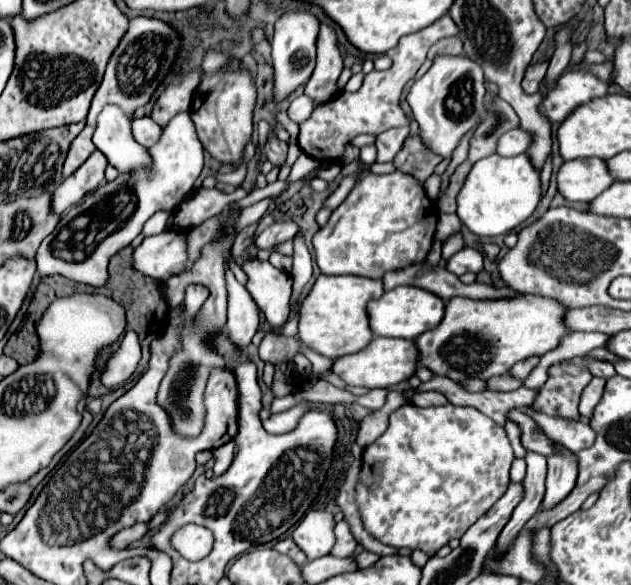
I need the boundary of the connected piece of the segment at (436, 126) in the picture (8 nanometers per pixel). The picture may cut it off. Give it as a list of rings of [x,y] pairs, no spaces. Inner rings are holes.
[[[437,57],[431,69],[413,83],[407,103],[419,123],[419,139],[435,155],[449,159],[461,137],[471,131],[485,111],[483,69],[469,57]]]

